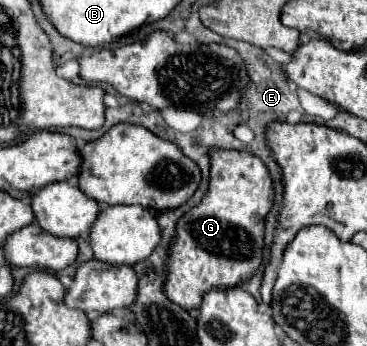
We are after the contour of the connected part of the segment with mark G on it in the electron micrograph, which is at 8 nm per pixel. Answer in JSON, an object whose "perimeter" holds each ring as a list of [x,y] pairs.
{"perimeter":[[[218,147],[210,149],[208,191],[196,207],[178,219],[174,241],[168,247],[166,297],[178,299],[182,309],[190,309],[198,307],[202,293],[244,283],[260,267],[264,217],[272,207],[272,195],[270,173],[256,155]]]}

